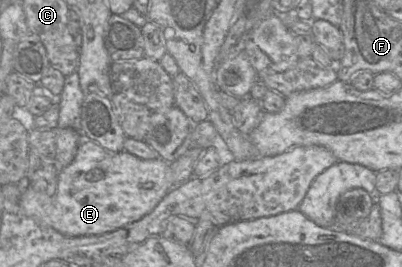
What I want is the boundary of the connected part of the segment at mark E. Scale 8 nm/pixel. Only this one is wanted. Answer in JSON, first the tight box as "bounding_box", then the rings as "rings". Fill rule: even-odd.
{"bounding_box":[18,137,173,237],"rings":[[[82,137],[82,142],[79,144],[77,153],[74,160],[62,169],[57,175],[57,190],[53,196],[48,196],[44,193],[34,190],[30,185],[26,187],[25,191],[21,195],[18,202],[18,214],[24,215],[26,217],[32,218],[37,221],[40,225],[48,226],[59,233],[69,236],[69,237],[79,237],[79,236],[94,236],[102,235],[108,232],[115,231],[117,229],[123,228],[133,222],[142,219],[145,215],[150,213],[158,203],[167,195],[167,193],[173,188],[172,186],[172,175],[169,167],[169,163],[162,158],[144,160],[140,159],[129,152],[112,152],[92,140],[85,140]]]}

